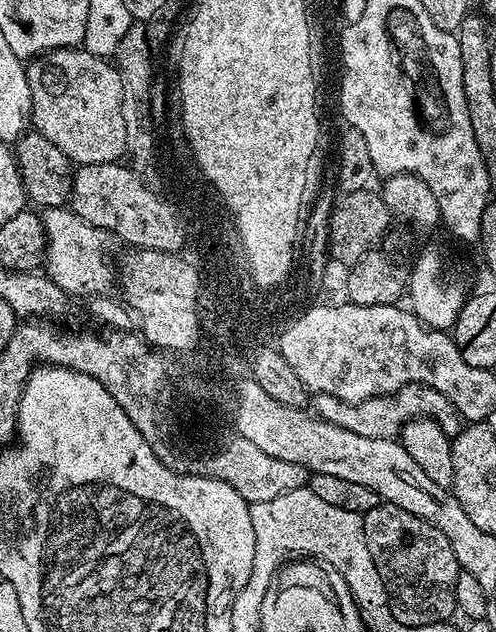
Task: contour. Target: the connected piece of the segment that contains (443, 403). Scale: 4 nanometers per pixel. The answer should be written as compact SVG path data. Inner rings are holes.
M409 382L404 388L389 396L370 398L366 402L341 402L327 394L317 395L318 403L312 407L313 413L324 422L331 422L348 432L356 432L356 436L369 438L388 438L397 435L406 423L414 419L433 419L448 437L455 437L464 427L464 419L458 413L452 400L444 396L444 392L436 392L436 388Z

